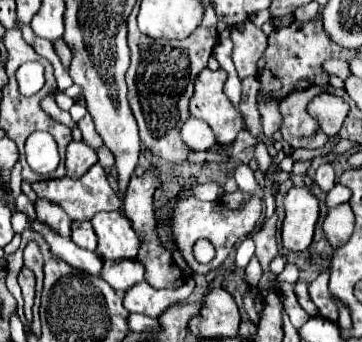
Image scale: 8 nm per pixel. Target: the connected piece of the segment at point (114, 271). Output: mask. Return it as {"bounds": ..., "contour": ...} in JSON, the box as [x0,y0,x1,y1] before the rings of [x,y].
{"bounds":[101,260,145,294],"contour":[[[105,260],[103,270],[101,270],[101,278],[105,282],[109,282],[109,286],[117,294],[123,294],[131,286],[135,286],[143,280],[143,272],[145,272],[145,268],[137,260],[121,260],[121,262]]]}

